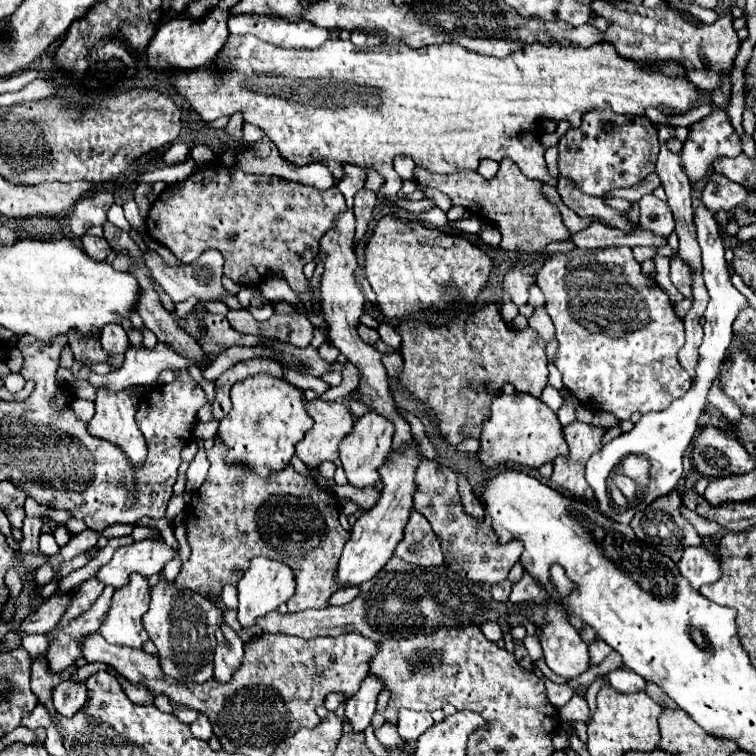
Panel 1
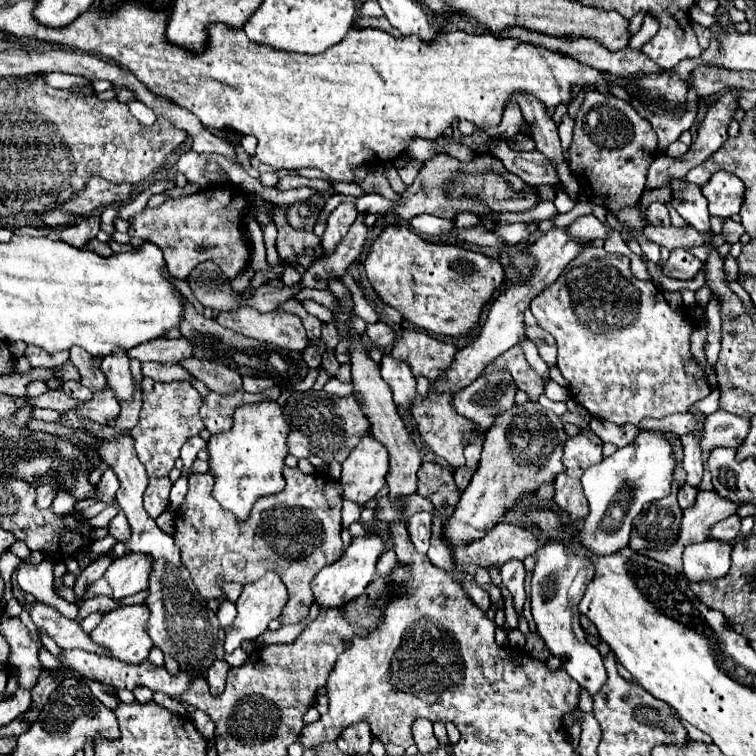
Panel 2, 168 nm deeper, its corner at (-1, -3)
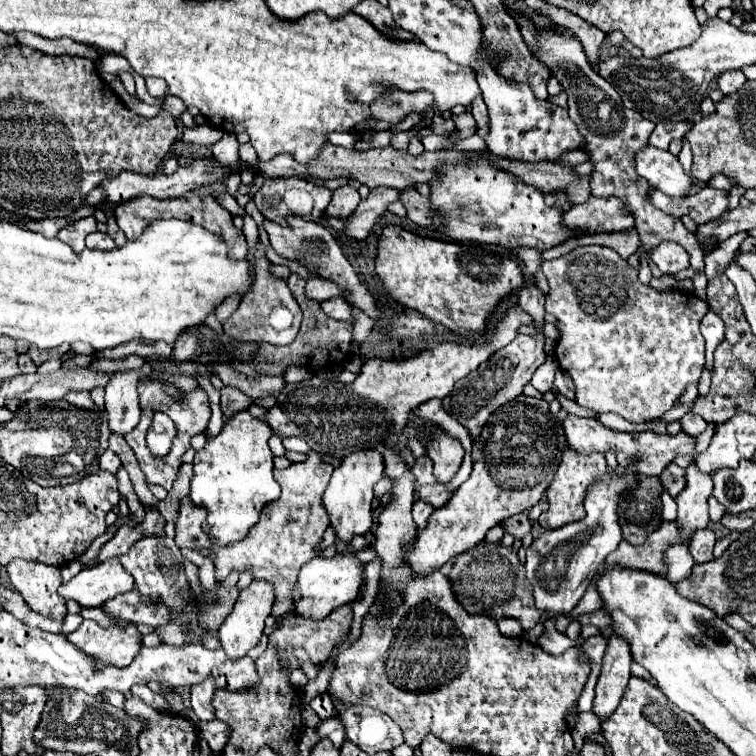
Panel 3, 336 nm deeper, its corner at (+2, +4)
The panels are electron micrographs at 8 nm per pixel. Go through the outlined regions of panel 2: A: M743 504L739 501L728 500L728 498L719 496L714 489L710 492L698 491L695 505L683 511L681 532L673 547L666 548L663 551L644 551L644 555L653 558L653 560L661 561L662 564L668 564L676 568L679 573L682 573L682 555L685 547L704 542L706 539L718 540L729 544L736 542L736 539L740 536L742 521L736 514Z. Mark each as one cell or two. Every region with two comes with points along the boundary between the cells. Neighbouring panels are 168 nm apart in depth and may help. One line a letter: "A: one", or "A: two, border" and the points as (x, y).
A: two, border (735, 515), (729, 515), (715, 522), (708, 529), (708, 538)

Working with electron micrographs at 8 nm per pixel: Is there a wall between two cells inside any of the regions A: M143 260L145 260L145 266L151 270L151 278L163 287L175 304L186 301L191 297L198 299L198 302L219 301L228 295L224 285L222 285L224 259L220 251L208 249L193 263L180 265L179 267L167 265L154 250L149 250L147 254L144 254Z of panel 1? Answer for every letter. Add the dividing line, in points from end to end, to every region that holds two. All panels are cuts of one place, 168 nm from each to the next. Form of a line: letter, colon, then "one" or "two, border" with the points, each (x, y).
A: one

